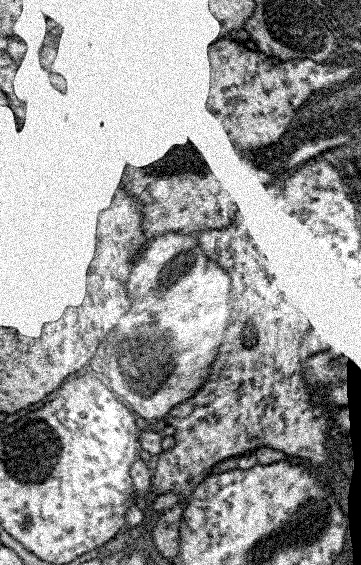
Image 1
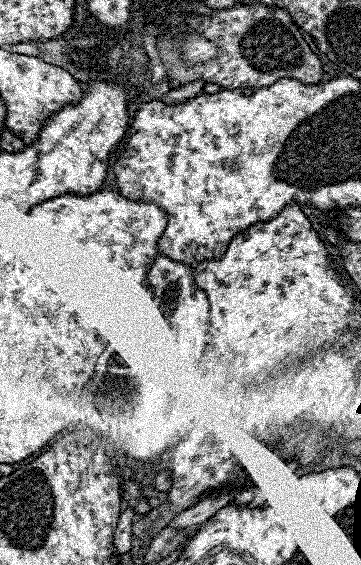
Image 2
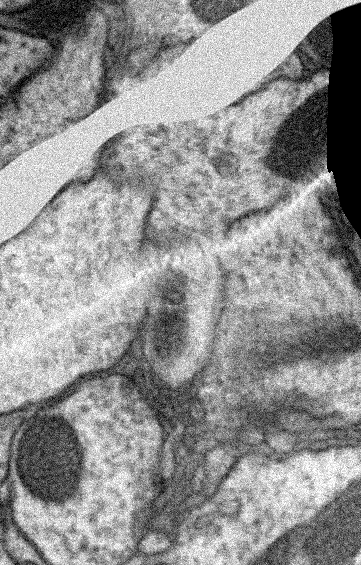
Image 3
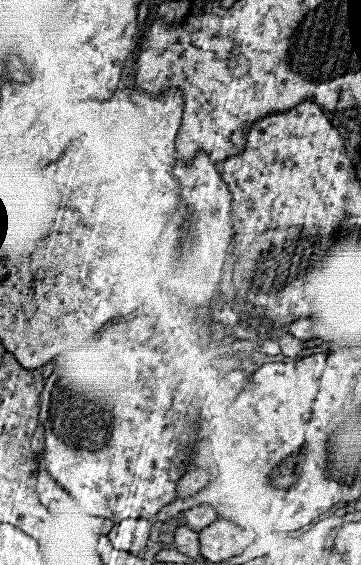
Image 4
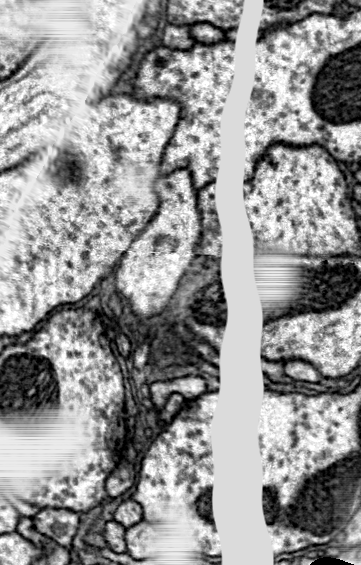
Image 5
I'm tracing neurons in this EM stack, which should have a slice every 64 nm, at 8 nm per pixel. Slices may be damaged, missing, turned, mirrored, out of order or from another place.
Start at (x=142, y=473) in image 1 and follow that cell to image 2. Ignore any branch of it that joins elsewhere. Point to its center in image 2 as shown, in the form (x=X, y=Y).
(x=122, y=542)

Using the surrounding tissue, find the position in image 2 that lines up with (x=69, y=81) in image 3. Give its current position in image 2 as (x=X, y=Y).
(x=94, y=118)

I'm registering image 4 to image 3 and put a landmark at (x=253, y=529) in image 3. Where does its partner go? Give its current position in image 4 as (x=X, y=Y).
(x=272, y=439)

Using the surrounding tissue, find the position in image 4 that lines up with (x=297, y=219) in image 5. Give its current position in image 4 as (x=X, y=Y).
(x=296, y=183)

